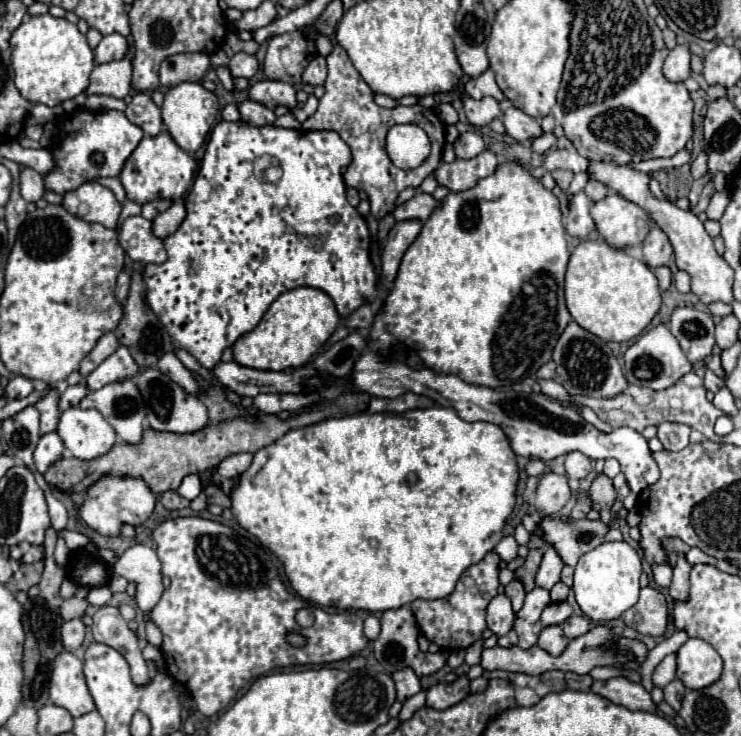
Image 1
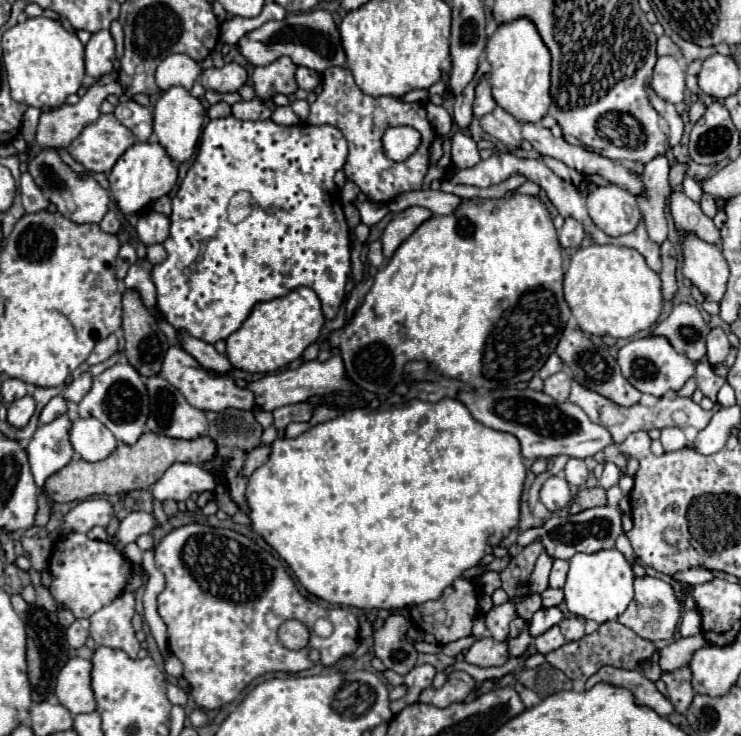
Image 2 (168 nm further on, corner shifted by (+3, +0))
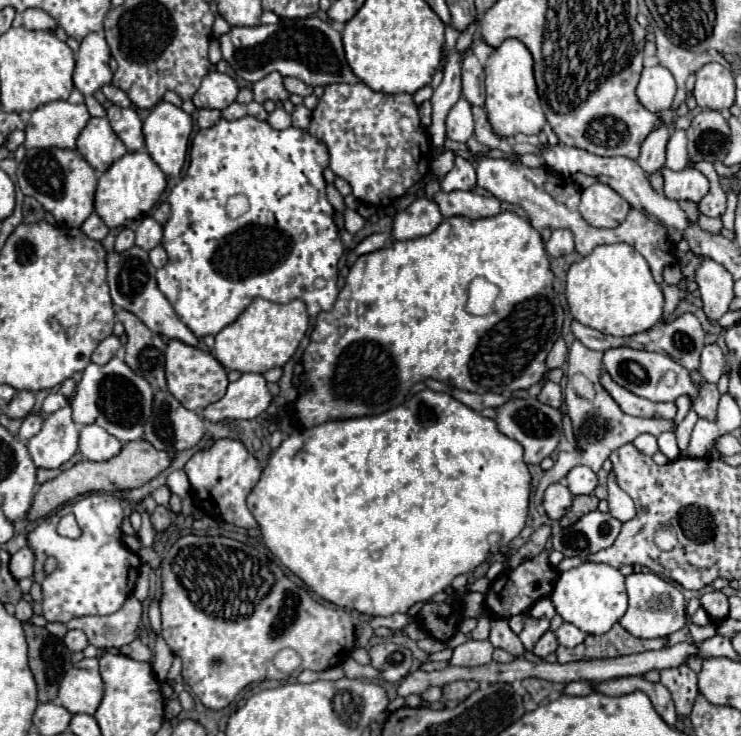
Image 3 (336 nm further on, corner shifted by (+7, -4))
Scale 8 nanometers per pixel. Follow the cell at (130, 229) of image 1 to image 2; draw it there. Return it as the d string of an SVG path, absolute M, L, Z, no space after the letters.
M151 244L147 246L147 260L151 264L159 264L165 260L165 248L161 244Z

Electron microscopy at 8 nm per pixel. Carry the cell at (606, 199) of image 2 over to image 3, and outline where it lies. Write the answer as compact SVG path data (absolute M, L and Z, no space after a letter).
M595 182L581 194L579 212L595 228L613 228L627 218L629 204L611 186Z

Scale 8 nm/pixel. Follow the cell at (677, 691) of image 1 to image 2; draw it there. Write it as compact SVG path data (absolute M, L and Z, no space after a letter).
M683 666L675 672L665 672L661 676L661 680L667 686L667 694L669 694L671 704L675 706L675 710L679 714L685 714L685 710L689 708L689 704L695 696L695 692L691 688L691 670L689 670L689 666Z

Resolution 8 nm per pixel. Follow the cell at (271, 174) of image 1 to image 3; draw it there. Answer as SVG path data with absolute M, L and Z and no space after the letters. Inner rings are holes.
M245 116L239 120L221 120L219 124L215 124L213 128L207 130L199 130L197 136L191 142L191 160L189 160L189 168L185 172L185 176L181 178L181 182L171 190L169 194L169 204L171 204L171 218L163 228L163 246L169 254L169 262L157 270L157 284L159 290L165 294L165 298L171 302L173 310L177 312L179 320L199 338L207 336L207 334L217 334L223 326L227 326L229 322L233 322L243 310L245 306L249 306L249 302L253 298L265 298L271 302L291 302L291 300L303 300L307 306L309 316L317 316L323 310L331 310L335 300L337 300L337 262L343 256L343 244L339 240L337 234L337 226L333 222L333 206L329 204L327 196L325 196L325 178L323 178L323 170L329 166L329 154L325 154L325 146L321 146L321 142L317 142L317 138L313 138L307 132L301 132L299 128L285 128L285 130L275 130L271 128L267 122L261 122L253 116ZM233 194L245 194L249 196L249 210L239 216L239 218L231 218L225 210L227 198Z

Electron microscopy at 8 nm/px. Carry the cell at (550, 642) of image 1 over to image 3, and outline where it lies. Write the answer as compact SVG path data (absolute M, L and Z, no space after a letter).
M549 630L549 632L545 632L545 634L539 638L539 642L537 642L537 644L535 644L535 648L533 648L533 654L535 654L535 656L539 656L539 658L545 658L547 654L555 652L555 650L557 650L557 646L559 646L559 642L557 642L555 634Z

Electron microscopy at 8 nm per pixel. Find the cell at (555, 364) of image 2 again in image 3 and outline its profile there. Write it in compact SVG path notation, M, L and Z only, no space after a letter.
M559 338L547 356L547 368L561 368L565 362L565 356L567 356L567 344L563 338Z

